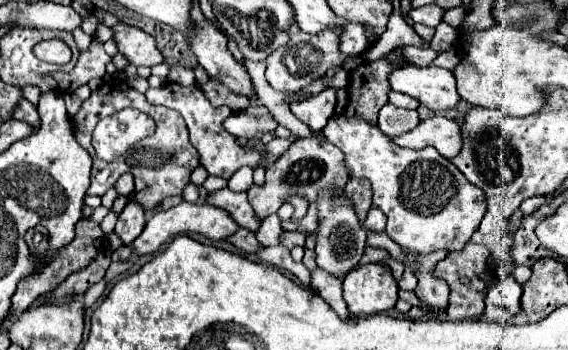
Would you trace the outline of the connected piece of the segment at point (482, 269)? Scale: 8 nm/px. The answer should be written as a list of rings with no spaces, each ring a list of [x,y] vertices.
[[[470,242],[460,252],[450,252],[448,260],[442,260],[436,264],[434,276],[444,278],[450,286],[450,304],[448,306],[448,318],[450,320],[464,320],[467,318],[478,318],[484,312],[484,296],[486,288],[490,284],[488,272],[488,258],[490,252],[484,244]]]

